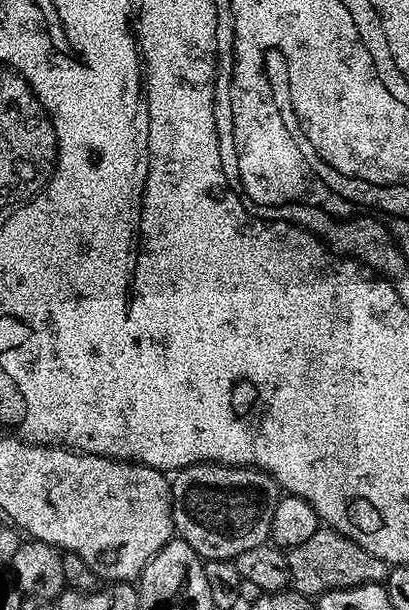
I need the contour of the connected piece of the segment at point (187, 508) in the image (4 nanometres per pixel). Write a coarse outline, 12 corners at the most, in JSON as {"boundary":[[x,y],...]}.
{"boundary":[[235,464],[170,480],[175,535],[235,561],[271,537],[281,485]]}

